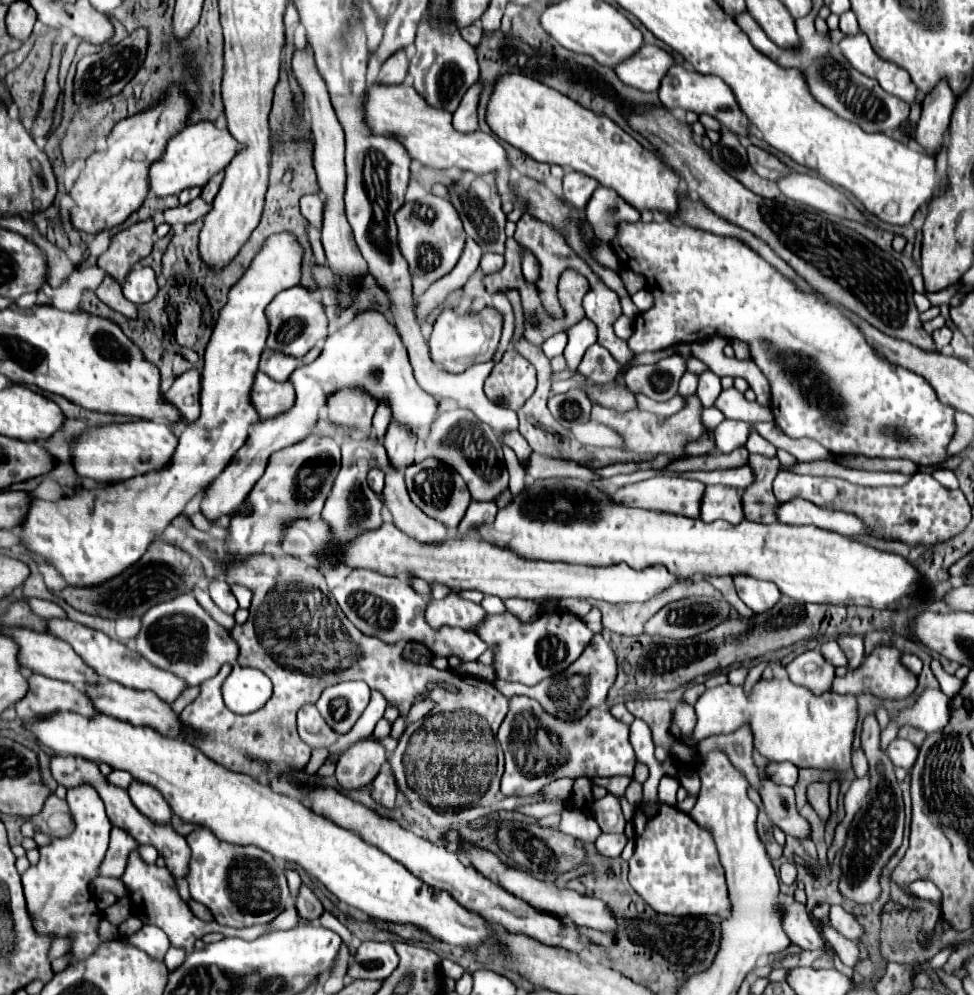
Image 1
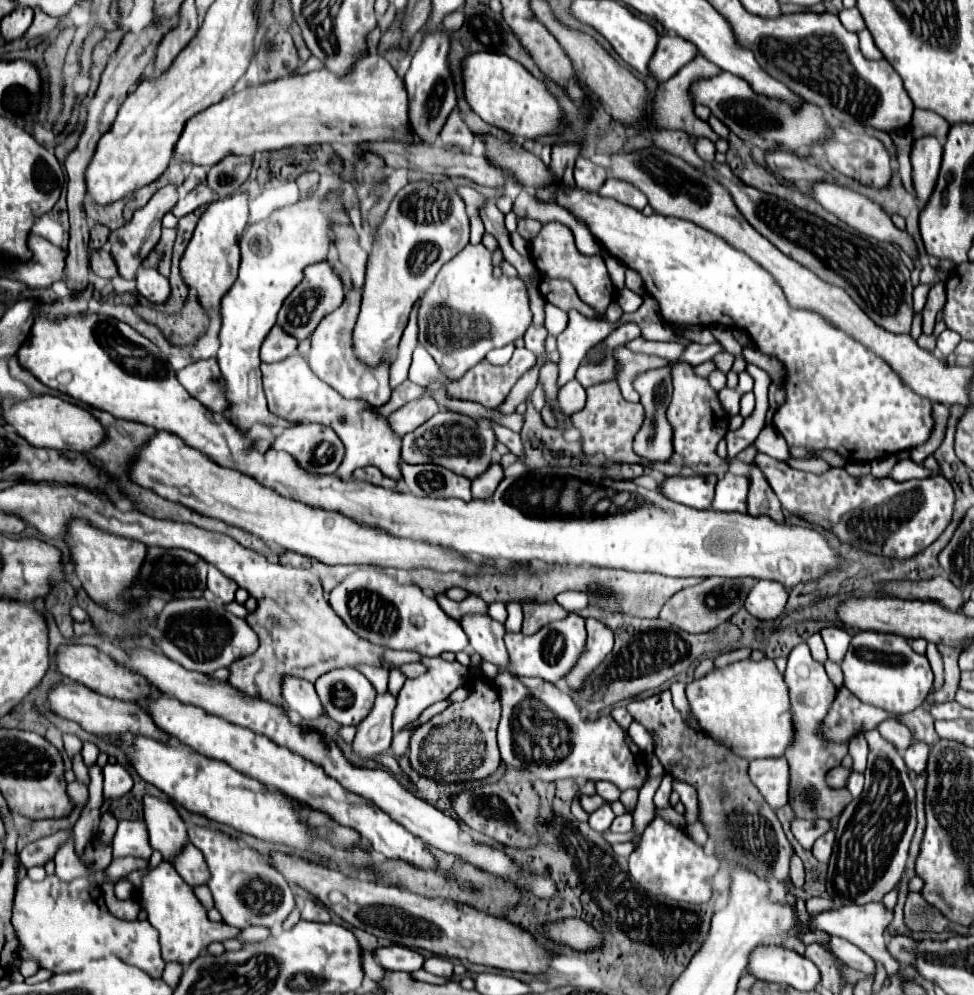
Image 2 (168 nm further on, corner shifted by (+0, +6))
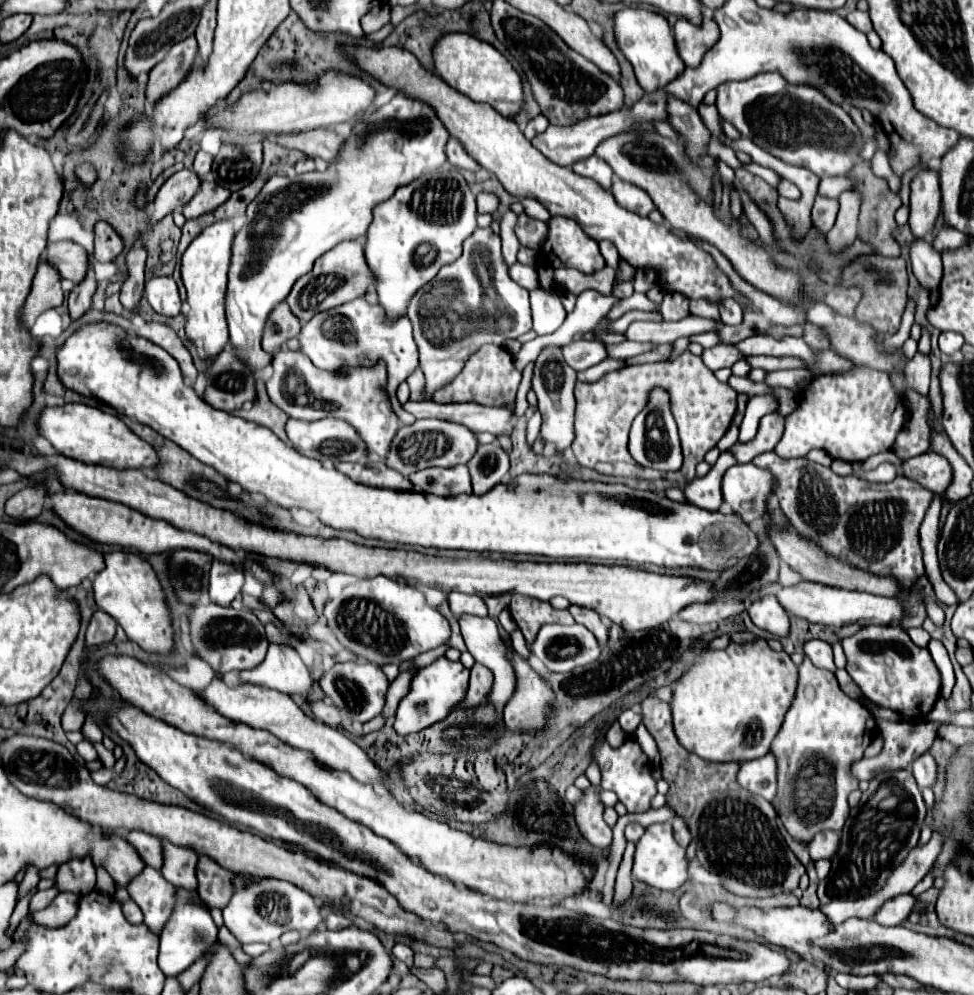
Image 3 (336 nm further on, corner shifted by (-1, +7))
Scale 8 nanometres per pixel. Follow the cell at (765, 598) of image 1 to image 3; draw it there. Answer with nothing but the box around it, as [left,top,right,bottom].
[749,597,789,637]

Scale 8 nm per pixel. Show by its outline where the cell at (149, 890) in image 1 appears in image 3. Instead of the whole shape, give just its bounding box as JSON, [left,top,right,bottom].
[159,889,217,977]

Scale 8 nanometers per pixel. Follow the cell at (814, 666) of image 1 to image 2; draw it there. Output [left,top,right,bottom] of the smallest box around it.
[784,644,852,820]

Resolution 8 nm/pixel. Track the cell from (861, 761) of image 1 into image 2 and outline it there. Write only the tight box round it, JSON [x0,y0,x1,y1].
[848,772,864,798]

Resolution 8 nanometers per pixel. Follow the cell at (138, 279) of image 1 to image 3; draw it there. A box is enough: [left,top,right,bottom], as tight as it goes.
[145,277,181,317]

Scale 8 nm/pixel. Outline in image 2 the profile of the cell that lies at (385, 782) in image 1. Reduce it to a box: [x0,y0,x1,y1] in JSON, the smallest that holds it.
[390,732,412,756]

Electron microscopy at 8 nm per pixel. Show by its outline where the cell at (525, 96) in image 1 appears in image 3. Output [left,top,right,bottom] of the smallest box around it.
[433,33,523,117]

